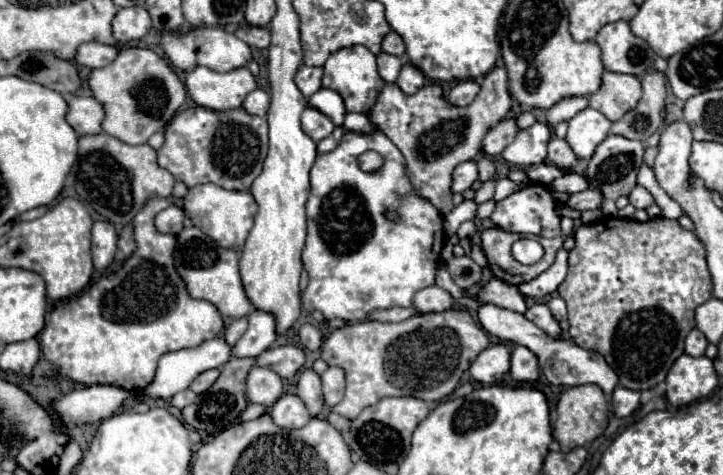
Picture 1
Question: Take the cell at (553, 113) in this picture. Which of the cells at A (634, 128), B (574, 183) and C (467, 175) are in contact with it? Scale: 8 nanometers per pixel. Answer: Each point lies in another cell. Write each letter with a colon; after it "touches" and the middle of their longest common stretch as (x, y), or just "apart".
A: apart
B: apart
C: apart

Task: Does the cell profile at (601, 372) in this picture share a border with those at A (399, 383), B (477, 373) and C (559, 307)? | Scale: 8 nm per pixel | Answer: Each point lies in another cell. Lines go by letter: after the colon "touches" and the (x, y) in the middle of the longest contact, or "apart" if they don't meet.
A: touches (482, 327)
B: touches (502, 342)
C: apart

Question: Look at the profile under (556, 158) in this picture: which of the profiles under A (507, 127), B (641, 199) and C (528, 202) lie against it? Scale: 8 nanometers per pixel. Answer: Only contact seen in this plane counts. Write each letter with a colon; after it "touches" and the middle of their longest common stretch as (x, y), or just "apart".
A: apart
B: apart
C: apart

